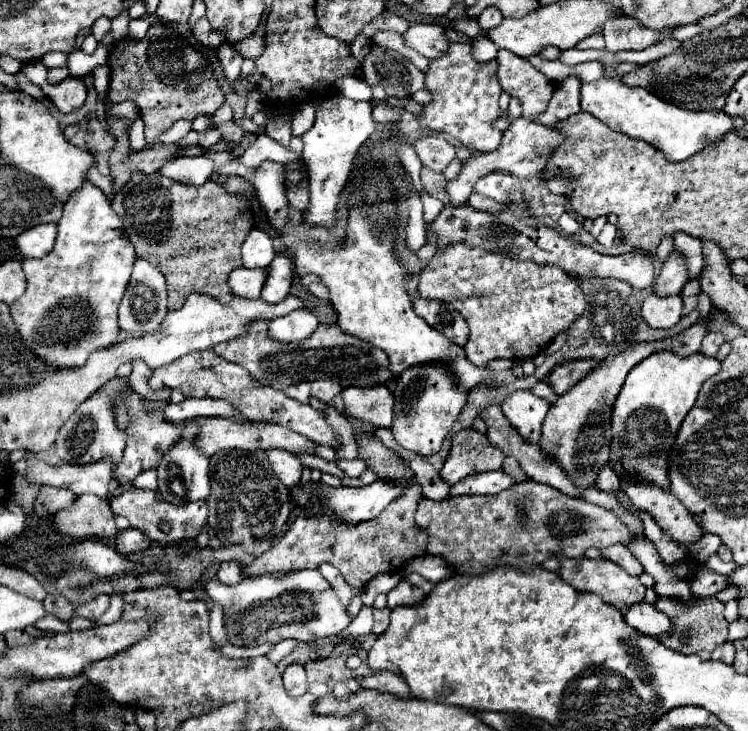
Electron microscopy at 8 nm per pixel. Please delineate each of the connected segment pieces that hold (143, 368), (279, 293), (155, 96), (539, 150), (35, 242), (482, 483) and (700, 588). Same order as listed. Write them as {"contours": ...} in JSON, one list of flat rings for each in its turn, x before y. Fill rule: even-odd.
{"contours":[[[134,360,132,362,132,374,128,376,128,384,134,392,140,394,140,398,144,400,168,400,170,396,170,388,162,388,162,390,152,390,148,386,152,370,142,362,142,360]],[[278,254,270,264,270,274,262,288,260,298,268,304,278,304,290,292,292,284,292,260,286,254]],[[154,22,146,36,142,40,122,38,120,42,114,42,110,48,110,86,108,86,108,98,112,102,124,102,134,100,140,106,140,116,146,124,146,142,154,146,154,142,164,134,176,120,194,120,198,114,214,114,216,108,224,102,224,92,214,76,210,60,198,52,182,34,178,34,174,28,162,22],[140,78,140,86,134,88,132,80]],[[516,118,508,130,504,132,504,138,502,138,502,144,496,152,486,152,486,154,474,154,474,158,470,158,468,162,462,164,462,172,458,176,458,180,454,182,448,182,448,194,450,194,450,202,454,204,460,204,460,202,466,202,470,192,472,192,472,186,478,178,490,174,490,172,510,172,518,178,528,178,528,176,536,176,538,172,544,170,544,166,548,164,550,156,556,152,556,148,562,146,562,140,564,140,564,132,560,132,558,128,552,128,552,126,544,126,544,124,538,124,538,122,532,122,532,120,526,120,526,118]],[[40,224,16,238,18,250,26,258,42,258,46,256,56,240,56,224]],[[498,470,498,472,482,472,482,474,474,474,468,476,466,480,454,484,450,488,452,496,462,496,462,494,498,494,506,488,510,488,512,484,516,484,514,476,506,476,506,472]],[[702,566,700,572,696,574,696,578,692,580,690,590,698,598,706,598,706,596,712,596,712,594,724,590,726,586,728,586,728,578,726,576,720,576,716,572,710,572,710,568]]]}

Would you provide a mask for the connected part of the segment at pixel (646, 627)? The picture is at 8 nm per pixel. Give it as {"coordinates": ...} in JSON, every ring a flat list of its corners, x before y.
{"coordinates":[[644,600,638,602,638,604,632,604,626,610,624,620,632,628,636,628,638,632,654,636,654,638,662,636,662,634,668,634,672,630,672,624,670,624,668,616,664,612,658,612,652,604,646,604]]}

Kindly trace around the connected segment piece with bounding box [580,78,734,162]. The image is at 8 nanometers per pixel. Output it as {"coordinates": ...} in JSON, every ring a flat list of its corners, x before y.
{"coordinates":[[602,78,596,82,580,84,580,108,614,130,620,130,632,138,654,142,658,150,666,154,668,160,680,162,690,158,694,152,702,150,706,144,720,140,726,132,730,132,732,118,724,112,704,110,692,112,684,108,676,108,658,96,650,94,646,88,630,88,622,84,618,78]]}

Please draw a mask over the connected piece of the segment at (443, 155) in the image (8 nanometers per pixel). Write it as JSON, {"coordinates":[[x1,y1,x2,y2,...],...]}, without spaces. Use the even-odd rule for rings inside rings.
{"coordinates":[[426,136,414,144,418,158,424,166,434,172,444,172,446,166,456,158,456,148,442,136]]}

